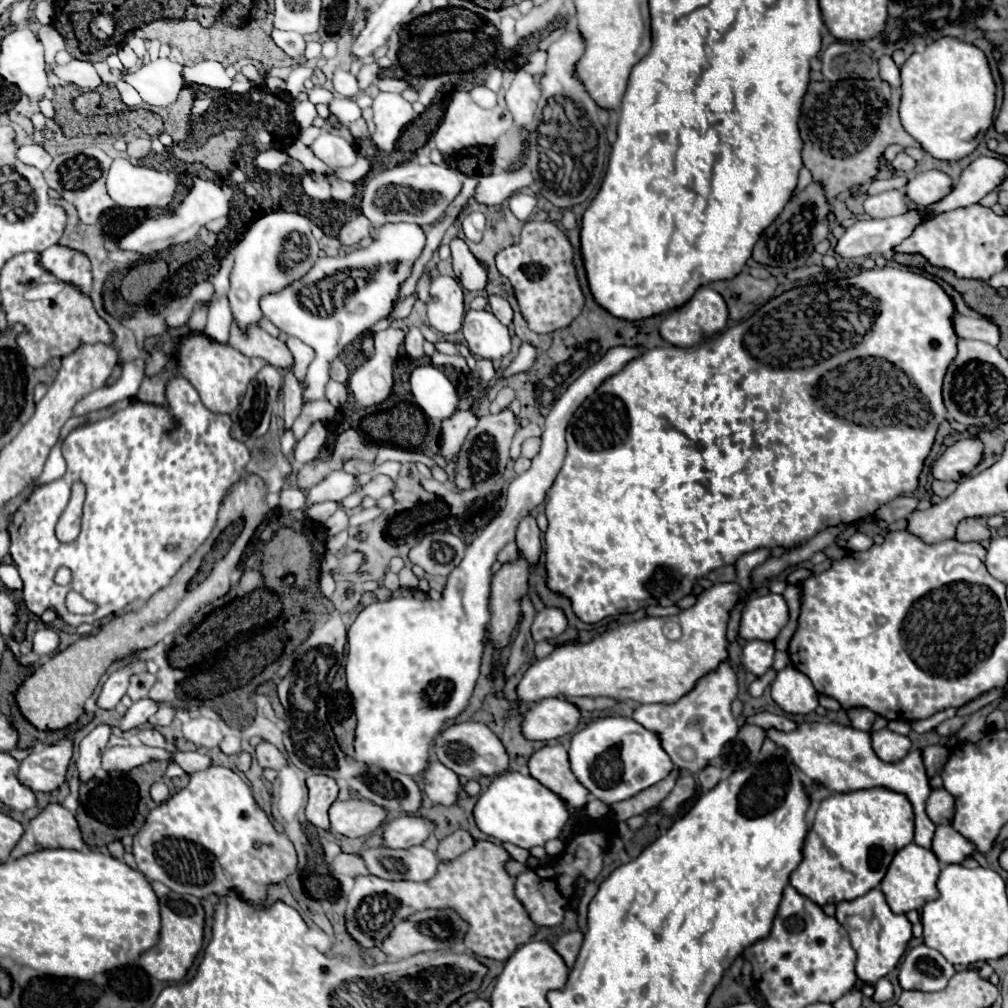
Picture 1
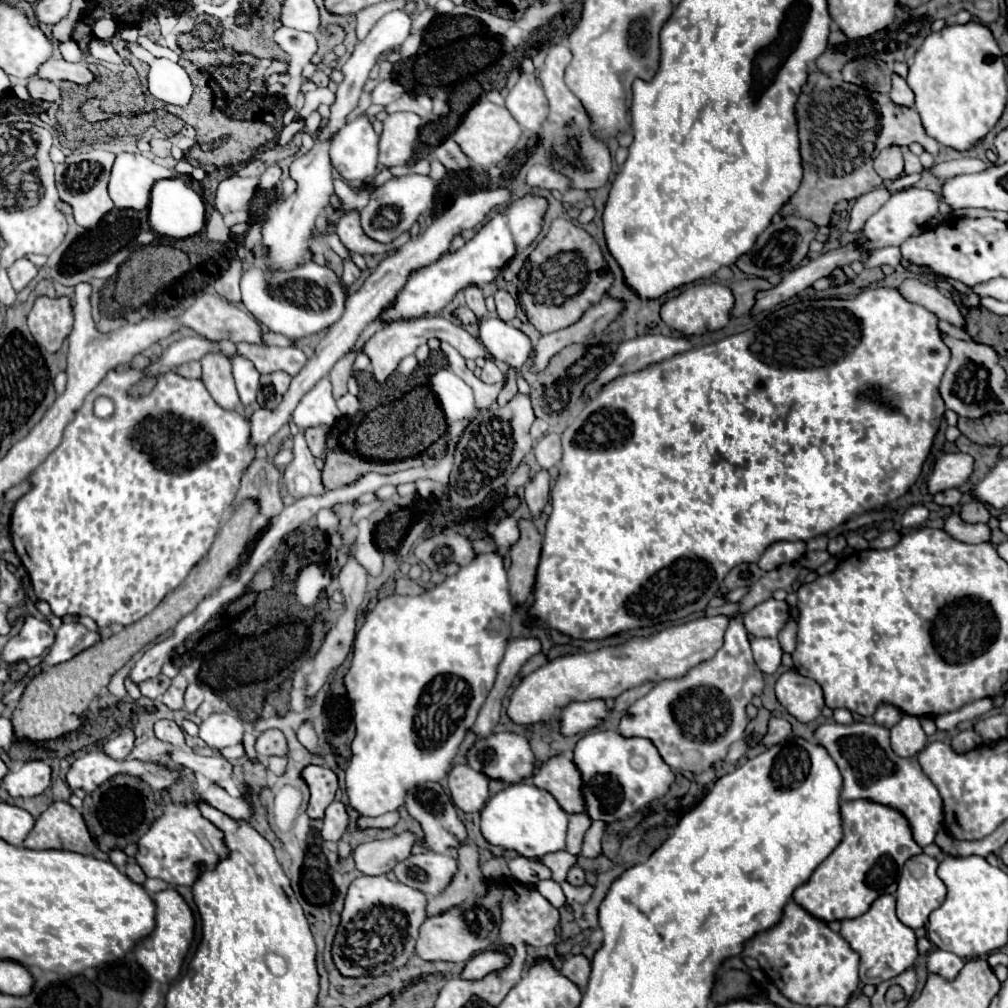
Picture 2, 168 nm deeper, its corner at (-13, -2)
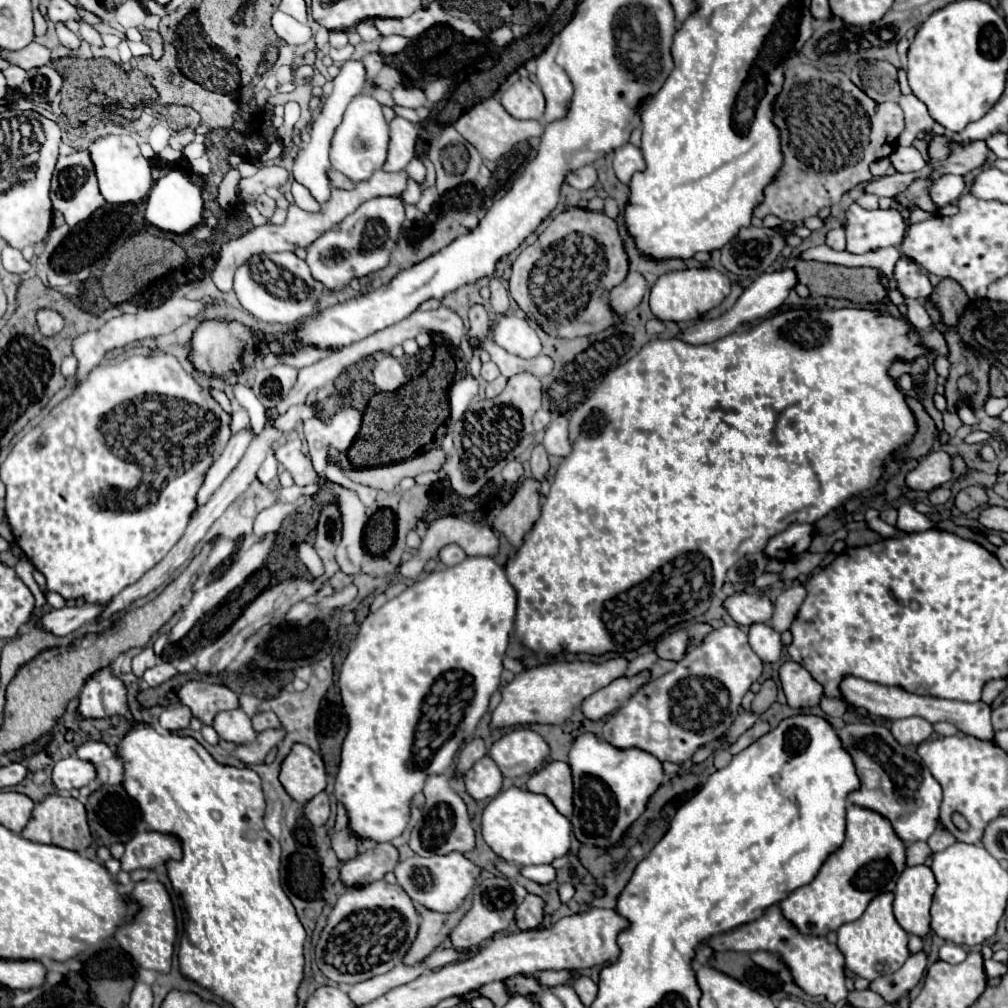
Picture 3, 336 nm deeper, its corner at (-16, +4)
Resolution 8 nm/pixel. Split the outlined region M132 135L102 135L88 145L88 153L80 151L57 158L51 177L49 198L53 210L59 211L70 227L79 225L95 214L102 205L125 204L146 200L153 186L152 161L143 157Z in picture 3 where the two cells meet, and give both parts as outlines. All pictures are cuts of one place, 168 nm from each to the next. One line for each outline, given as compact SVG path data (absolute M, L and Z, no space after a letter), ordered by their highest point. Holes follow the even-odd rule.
M102 135L88 145L90 161L96 173L97 186L108 205L125 204L146 200L153 186L155 175L152 177L152 161L143 157L132 135Z
M74 153L72 155L63 155L57 158L57 163L51 177L51 186L49 188L49 198L53 210L59 211L64 221L70 227L79 225L91 215L95 214L102 205L107 204L97 186L96 173L93 171L92 161L89 153Z

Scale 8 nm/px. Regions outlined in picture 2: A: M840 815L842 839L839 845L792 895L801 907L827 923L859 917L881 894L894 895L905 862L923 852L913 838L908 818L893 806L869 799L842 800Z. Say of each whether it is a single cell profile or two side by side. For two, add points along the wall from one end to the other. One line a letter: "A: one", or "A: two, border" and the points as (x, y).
A: one

